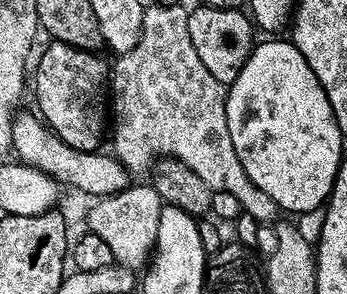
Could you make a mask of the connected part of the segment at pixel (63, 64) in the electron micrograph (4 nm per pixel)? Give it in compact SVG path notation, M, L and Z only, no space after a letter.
M48 43L49 47L40 55L36 63L36 103L39 114L45 123L51 127L53 133L66 145L79 151L94 151L106 139L106 80L110 75L110 67L103 63L97 52L74 48L68 44Z

